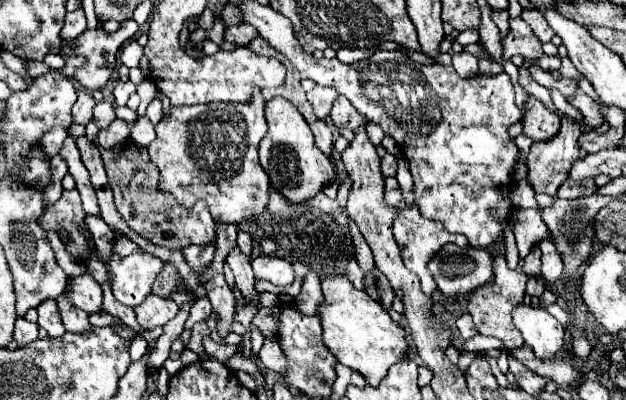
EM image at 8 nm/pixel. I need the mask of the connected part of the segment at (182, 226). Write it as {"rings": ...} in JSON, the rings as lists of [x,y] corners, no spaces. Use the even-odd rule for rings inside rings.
{"rings":[[[126,139],[112,149],[102,149],[100,155],[104,161],[104,169],[108,175],[108,183],[114,191],[114,205],[126,219],[126,223],[146,237],[148,241],[162,245],[166,249],[184,249],[188,245],[206,245],[216,239],[214,219],[206,207],[206,203],[196,203],[190,211],[180,203],[174,203],[172,195],[158,191],[158,167],[148,157],[146,147],[136,145],[134,141]]]}

